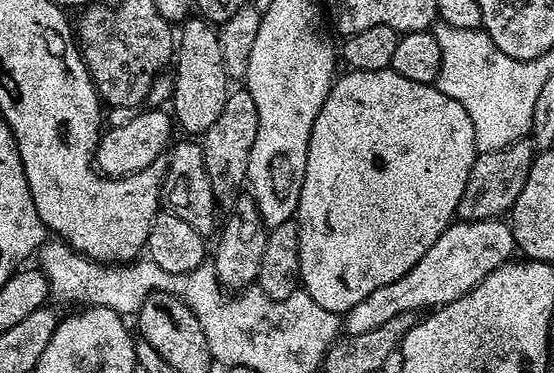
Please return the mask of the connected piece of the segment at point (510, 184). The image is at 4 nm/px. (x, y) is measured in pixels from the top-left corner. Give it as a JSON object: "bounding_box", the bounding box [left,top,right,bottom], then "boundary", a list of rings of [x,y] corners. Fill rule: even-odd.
{"bounding_box":[460,140,535,220],"boundary":[[[529,140],[514,142],[505,150],[487,150],[478,153],[461,197],[460,217],[465,220],[476,220],[478,218],[500,219],[508,215],[519,196],[521,183],[527,180],[534,157],[535,147]]]}

